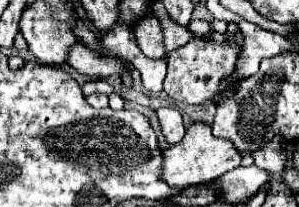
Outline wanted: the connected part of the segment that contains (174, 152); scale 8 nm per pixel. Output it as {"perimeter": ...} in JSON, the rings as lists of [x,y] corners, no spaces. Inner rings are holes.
{"perimeter":[[[193,123],[191,129],[187,129],[185,137],[177,145],[171,145],[169,149],[163,151],[161,179],[169,187],[185,189],[191,185],[209,183],[213,179],[219,179],[227,171],[239,167],[239,163],[241,163],[241,155],[237,153],[237,149],[233,149],[231,141],[225,141],[221,137],[213,137],[211,127],[205,123]]]}

